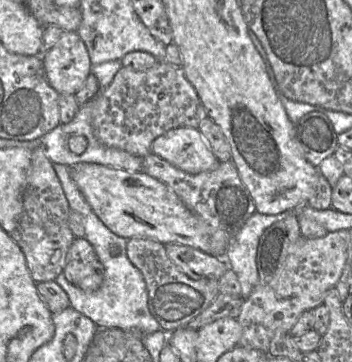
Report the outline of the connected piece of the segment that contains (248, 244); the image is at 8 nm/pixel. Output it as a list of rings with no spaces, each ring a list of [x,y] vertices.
[[[255,212],[232,238],[225,250],[224,258],[228,267],[234,271],[241,286],[242,299],[249,296],[257,285],[258,271],[256,250],[265,229],[286,217],[288,213],[261,214]]]

